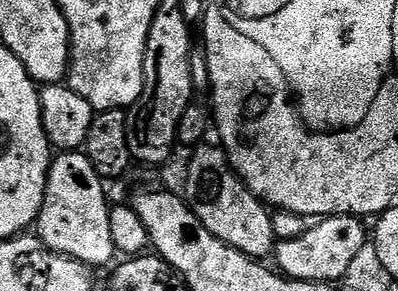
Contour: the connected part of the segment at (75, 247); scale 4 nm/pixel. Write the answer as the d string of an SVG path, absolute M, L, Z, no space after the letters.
M61 153L50 162L49 180L35 234L56 255L79 261L94 269L105 267L118 254L111 241L107 187L84 153Z

